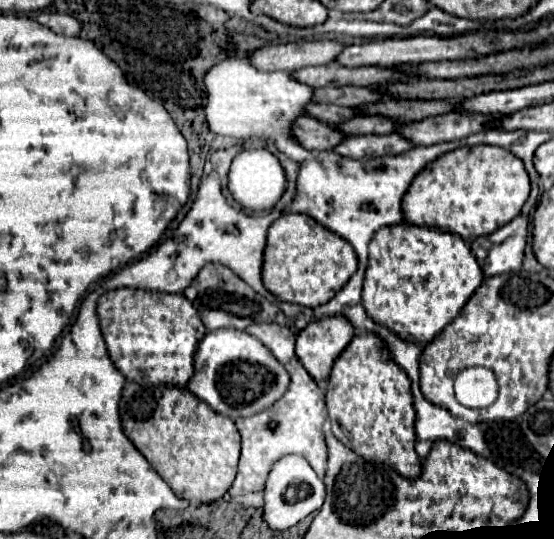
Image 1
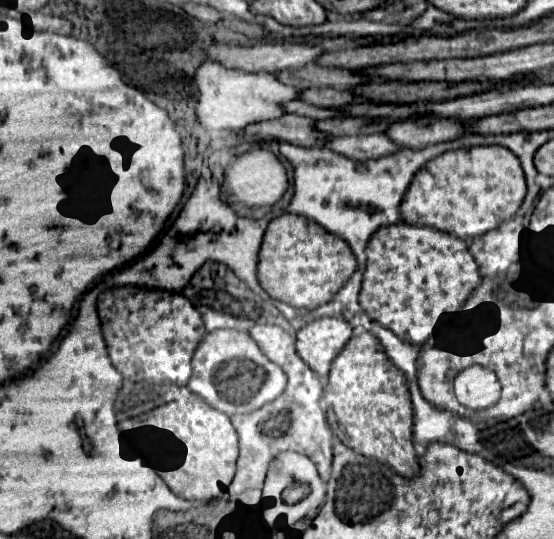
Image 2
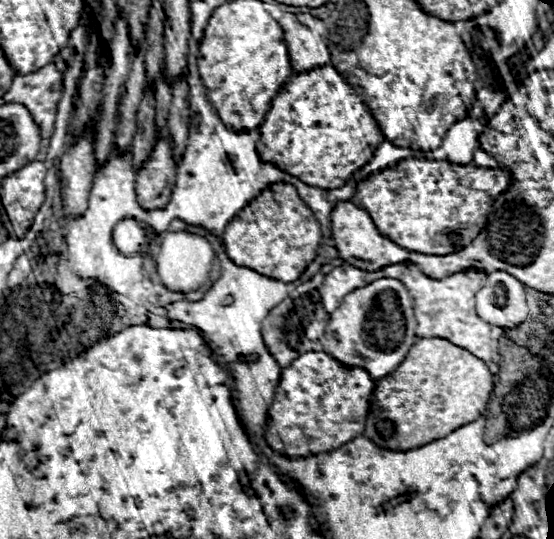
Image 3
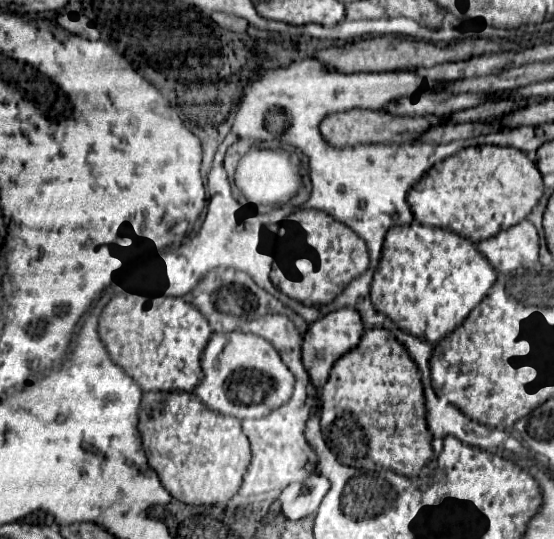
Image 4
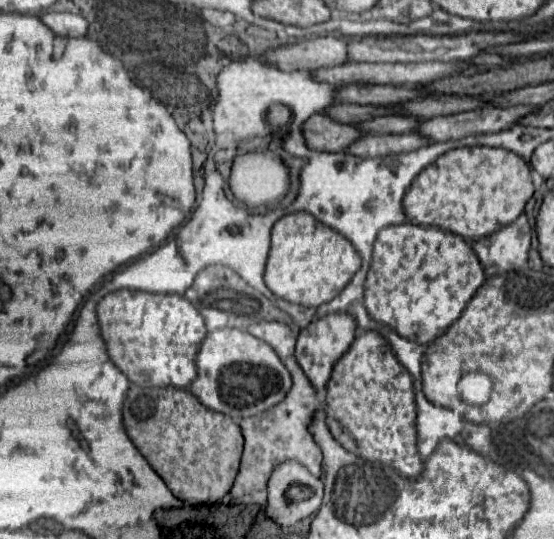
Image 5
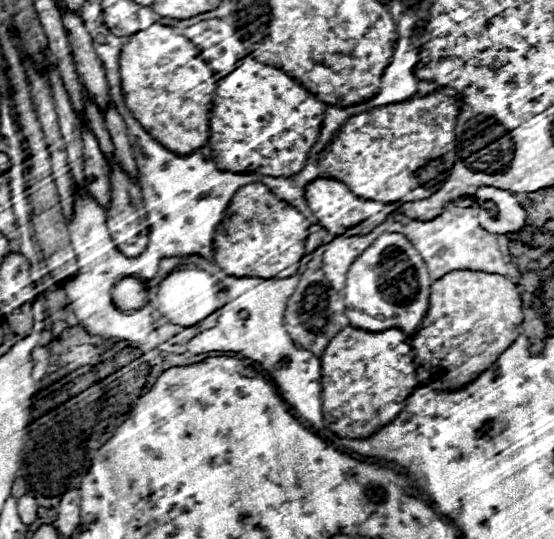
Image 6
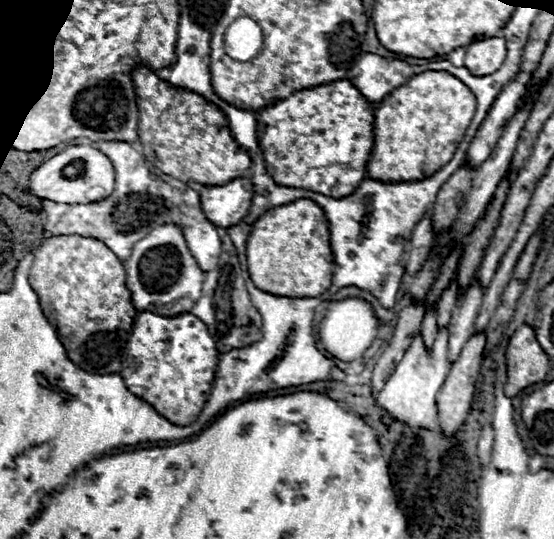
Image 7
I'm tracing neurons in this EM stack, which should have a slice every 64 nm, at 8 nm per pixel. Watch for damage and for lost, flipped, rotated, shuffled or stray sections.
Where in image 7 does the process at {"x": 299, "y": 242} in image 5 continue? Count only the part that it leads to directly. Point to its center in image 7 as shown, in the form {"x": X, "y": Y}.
{"x": 288, "y": 250}

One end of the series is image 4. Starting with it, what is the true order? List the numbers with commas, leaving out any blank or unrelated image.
4, 6, 3, 5, 1, 2, 7

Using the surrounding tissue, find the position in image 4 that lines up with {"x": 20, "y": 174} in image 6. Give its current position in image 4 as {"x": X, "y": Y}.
{"x": 414, "y": 32}

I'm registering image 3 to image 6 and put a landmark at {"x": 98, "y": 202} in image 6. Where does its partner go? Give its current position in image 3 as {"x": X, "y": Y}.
{"x": 136, "y": 141}

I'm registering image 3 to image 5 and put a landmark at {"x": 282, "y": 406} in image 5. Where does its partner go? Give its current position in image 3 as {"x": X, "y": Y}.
{"x": 411, "y": 294}

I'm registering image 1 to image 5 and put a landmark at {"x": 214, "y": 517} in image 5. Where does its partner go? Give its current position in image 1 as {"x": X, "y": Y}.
{"x": 214, "y": 517}

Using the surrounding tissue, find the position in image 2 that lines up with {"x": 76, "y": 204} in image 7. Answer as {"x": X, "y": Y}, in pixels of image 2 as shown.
{"x": 262, "y": 479}

